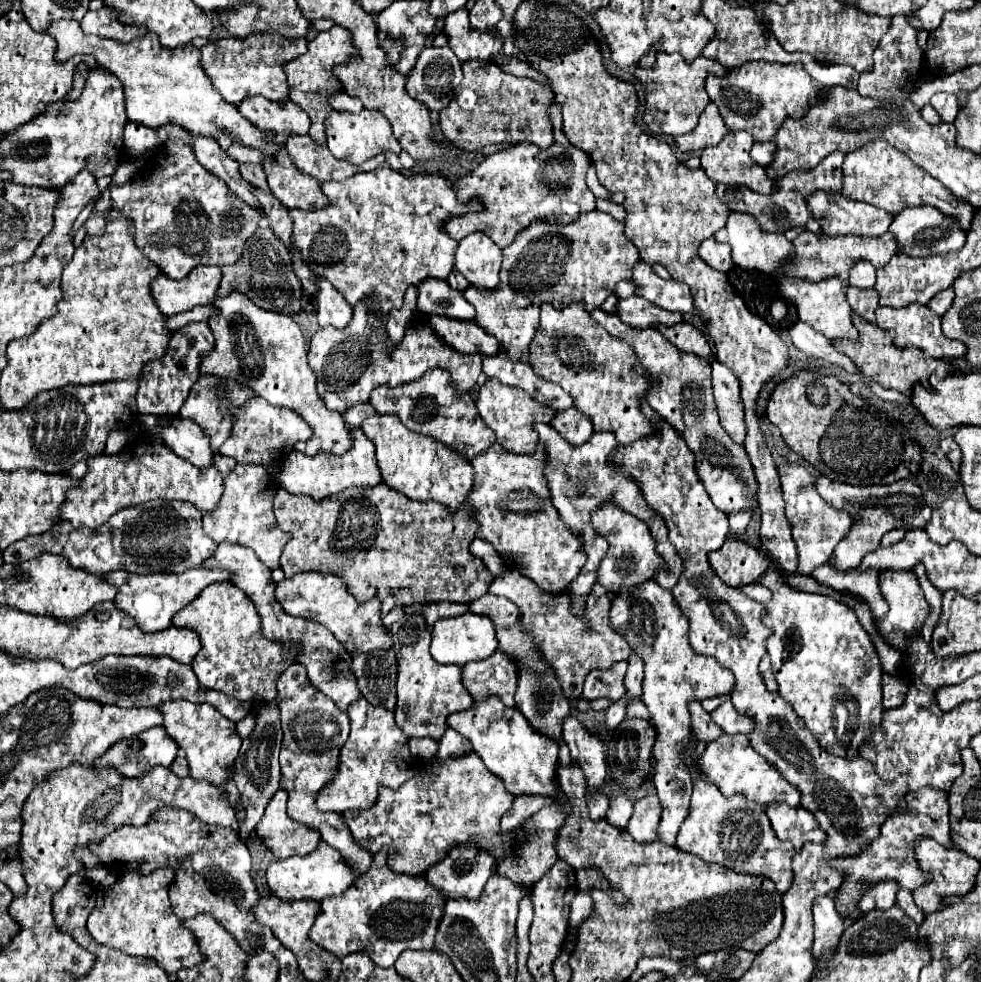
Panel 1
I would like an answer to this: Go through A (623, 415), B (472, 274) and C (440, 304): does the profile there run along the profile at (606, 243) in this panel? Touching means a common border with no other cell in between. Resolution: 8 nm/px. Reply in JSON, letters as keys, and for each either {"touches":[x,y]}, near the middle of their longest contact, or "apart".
{"A":{"touches":[539,317]},"B":{"touches":[482,287]},"C":{"touches":[470,304]}}

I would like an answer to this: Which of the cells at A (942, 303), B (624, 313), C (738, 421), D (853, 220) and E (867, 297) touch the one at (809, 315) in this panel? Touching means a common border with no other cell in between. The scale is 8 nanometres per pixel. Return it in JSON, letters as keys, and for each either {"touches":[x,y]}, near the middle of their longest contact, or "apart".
{"A":"apart","B":"apart","C":"apart","D":"apart","E":{"touches":[847,300]}}

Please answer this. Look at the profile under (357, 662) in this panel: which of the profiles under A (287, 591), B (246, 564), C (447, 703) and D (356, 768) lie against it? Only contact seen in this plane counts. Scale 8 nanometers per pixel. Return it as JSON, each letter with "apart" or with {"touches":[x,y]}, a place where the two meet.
{"A":{"touches":[371,652]},"B":{"touches":[353,677]},"C":{"touches":[396,679]},"D":{"touches":[378,705]}}

